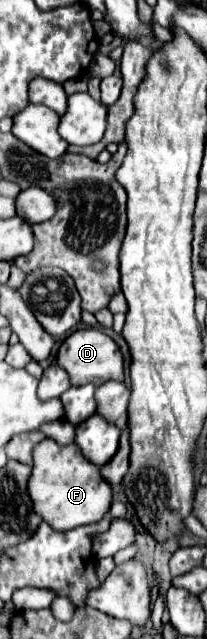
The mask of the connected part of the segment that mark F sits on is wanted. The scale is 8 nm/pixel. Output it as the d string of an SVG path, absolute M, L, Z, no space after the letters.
M45 438L33 452L35 464L27 488L41 518L57 530L73 530L83 524L99 522L111 506L111 484L101 476L101 468L87 460L77 444L59 446L55 440Z

